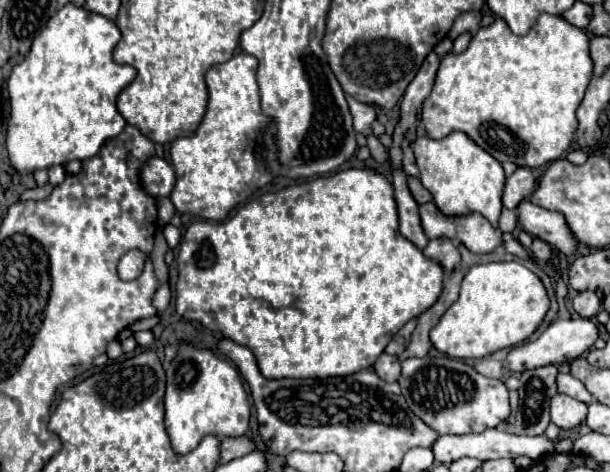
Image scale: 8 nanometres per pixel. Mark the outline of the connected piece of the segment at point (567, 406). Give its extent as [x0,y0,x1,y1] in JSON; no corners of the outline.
[551,395,587,429]

